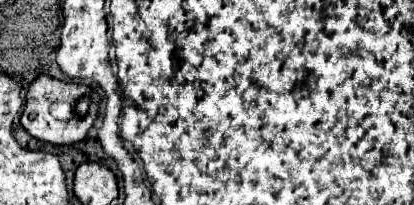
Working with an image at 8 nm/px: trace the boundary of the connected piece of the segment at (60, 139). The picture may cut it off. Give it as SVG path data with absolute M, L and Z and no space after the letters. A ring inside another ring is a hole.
M38 76L28 92L26 92L26 106L24 106L24 112L22 112L22 118L20 118L20 124L26 128L26 132L38 140L44 140L44 142L50 142L50 144L76 144L80 140L86 138L88 130L92 128L92 122L98 114L98 100L96 100L96 94L92 92L90 86L86 84L78 84L78 82L64 82L64 80L56 80L52 76ZM82 96L90 96L94 100L88 116L84 116L82 120L74 114L74 104L78 98Z

